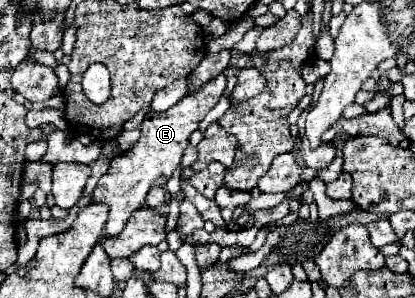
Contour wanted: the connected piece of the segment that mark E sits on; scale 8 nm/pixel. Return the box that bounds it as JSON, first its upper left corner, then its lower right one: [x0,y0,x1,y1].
[93,75,225,235]

